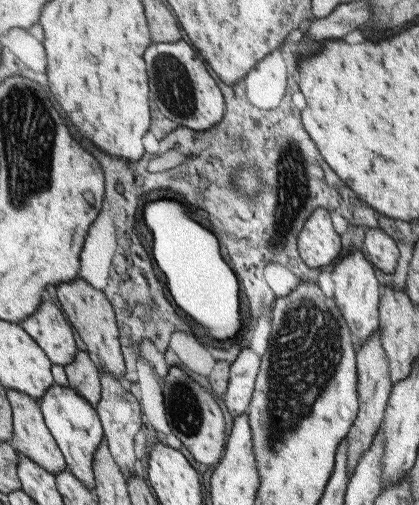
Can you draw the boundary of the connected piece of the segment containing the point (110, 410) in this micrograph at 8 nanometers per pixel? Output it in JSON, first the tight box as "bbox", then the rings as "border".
{"bbox":[94,372,142,478],"border":[[[100,372],[100,399],[95,403],[94,409],[99,410],[98,418],[103,418],[102,430],[107,430],[108,450],[115,462],[118,464],[120,470],[123,472],[125,478],[130,477],[133,473],[133,462],[135,462],[135,456],[133,456],[133,436],[135,432],[139,430],[141,426],[141,411],[142,407],[140,402],[135,402],[135,398],[131,396],[129,400],[125,398],[125,390],[121,388],[119,380],[115,380],[115,377],[108,372]]]}

